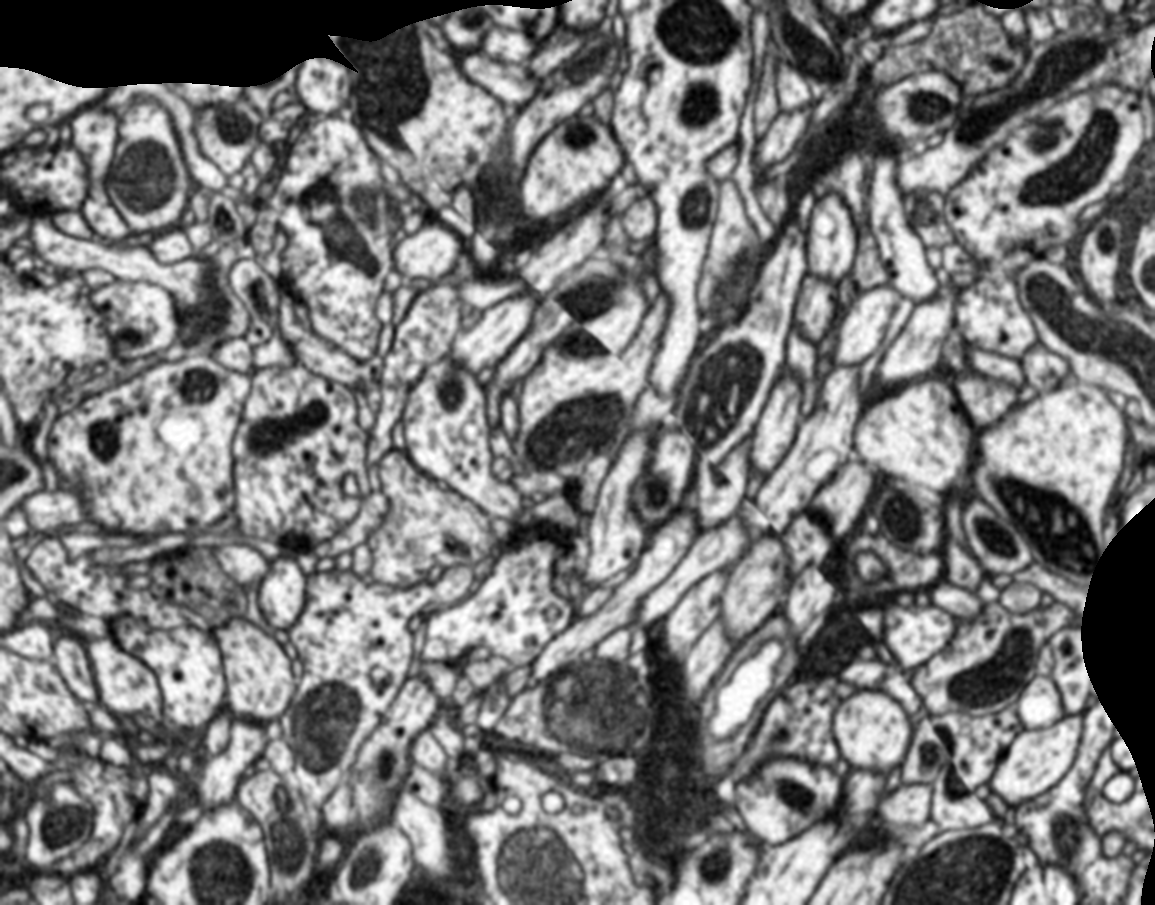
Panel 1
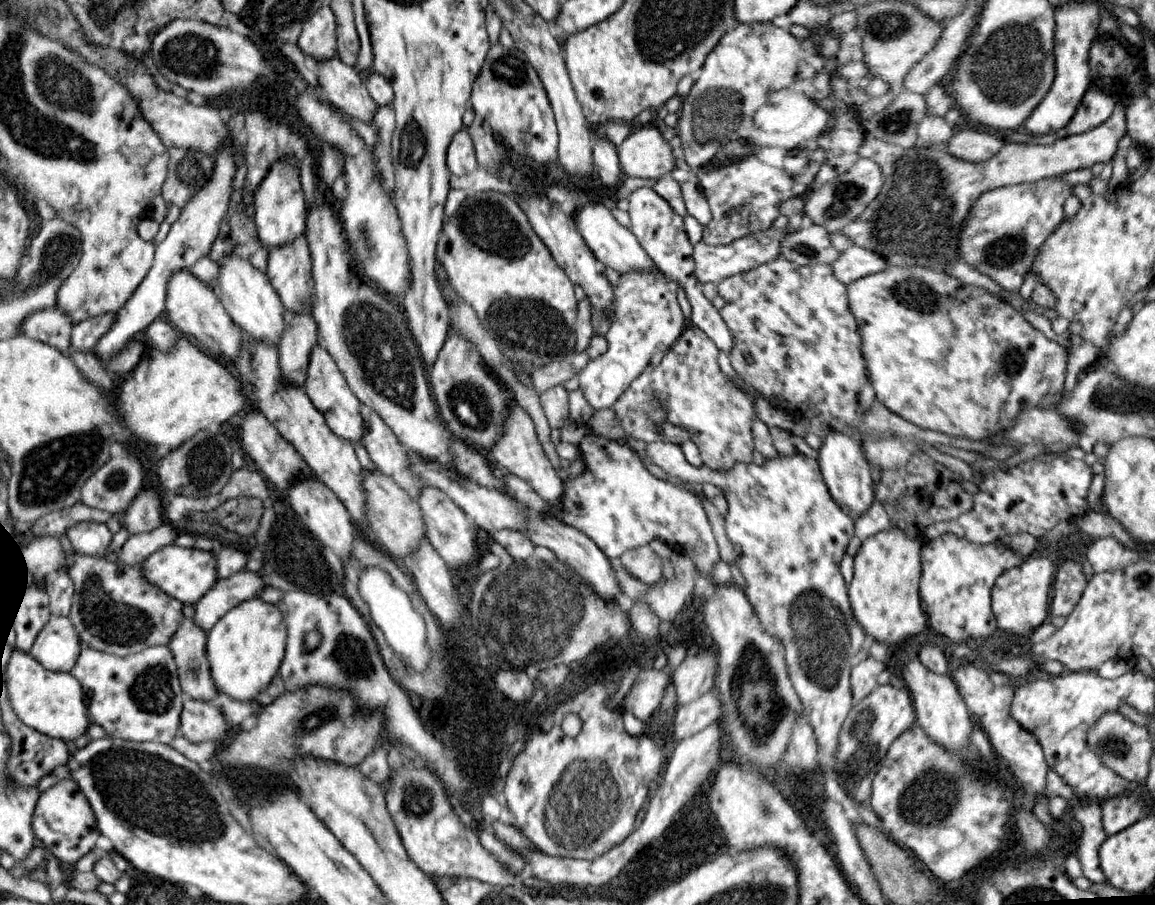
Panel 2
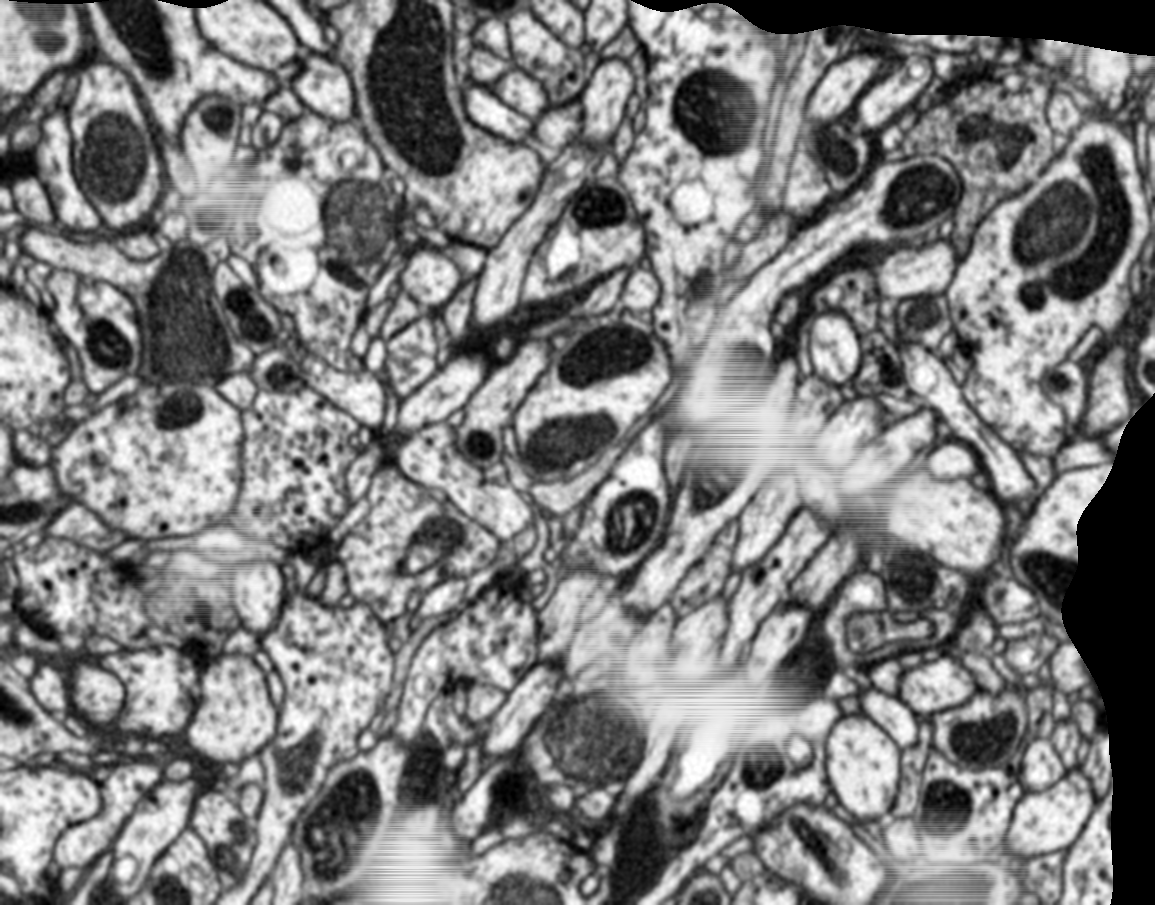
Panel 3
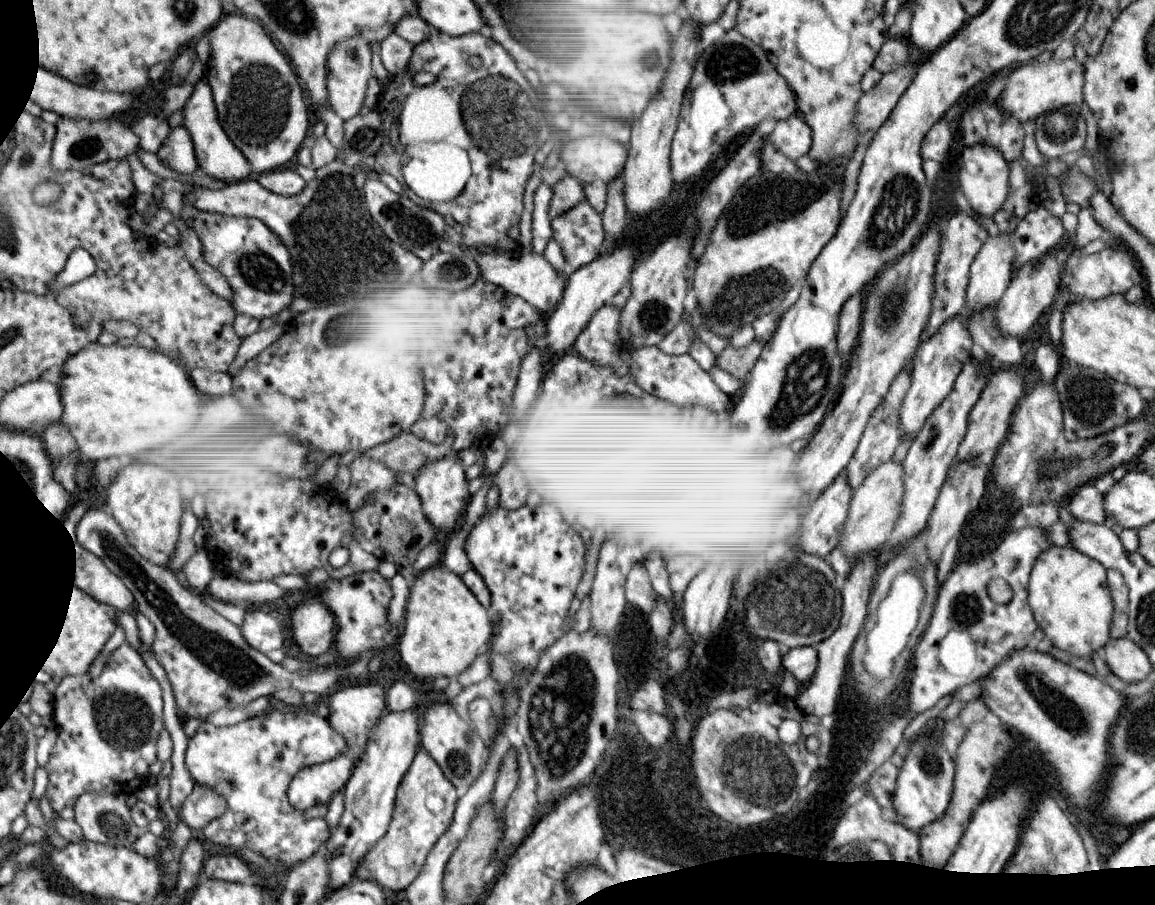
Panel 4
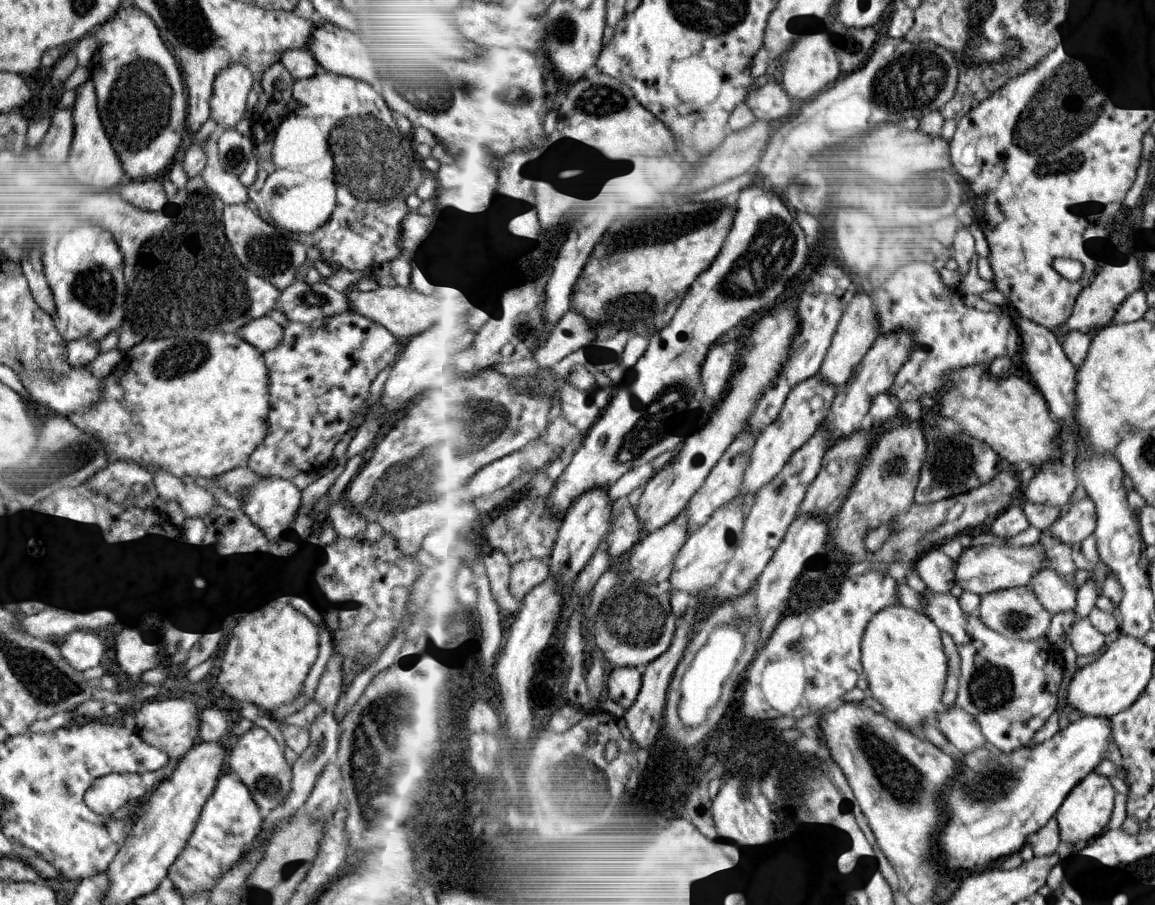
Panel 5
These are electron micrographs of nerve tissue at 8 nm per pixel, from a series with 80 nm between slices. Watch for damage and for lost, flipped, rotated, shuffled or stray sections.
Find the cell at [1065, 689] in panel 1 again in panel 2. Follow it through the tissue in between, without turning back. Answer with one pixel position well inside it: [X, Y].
[32, 613]

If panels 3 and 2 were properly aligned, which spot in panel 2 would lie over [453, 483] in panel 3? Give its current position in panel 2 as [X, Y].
[635, 349]

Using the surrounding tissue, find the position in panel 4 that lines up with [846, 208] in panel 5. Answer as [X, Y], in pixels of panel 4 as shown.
[974, 158]

